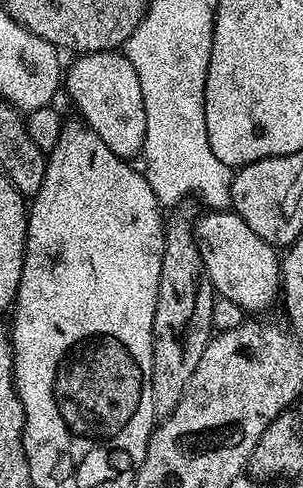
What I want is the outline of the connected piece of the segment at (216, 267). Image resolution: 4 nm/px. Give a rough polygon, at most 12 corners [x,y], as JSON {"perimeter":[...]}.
{"perimeter":[[238,213],[193,234],[217,297],[257,315],[283,289],[279,253]]}

